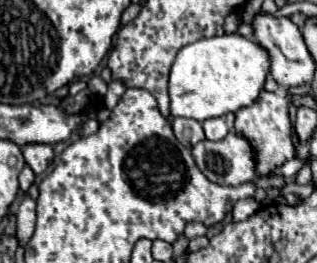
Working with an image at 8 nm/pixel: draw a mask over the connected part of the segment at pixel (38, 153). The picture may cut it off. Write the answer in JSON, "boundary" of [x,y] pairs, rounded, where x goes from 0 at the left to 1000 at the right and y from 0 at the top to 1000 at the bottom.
{"boundary":[[[73,551],[66,574],[79,597],[79,620],[104,643],[110,665],[142,658],[167,612],[161,551]]]}

